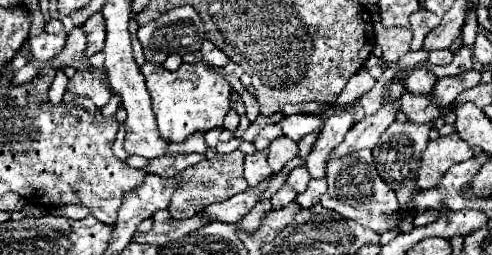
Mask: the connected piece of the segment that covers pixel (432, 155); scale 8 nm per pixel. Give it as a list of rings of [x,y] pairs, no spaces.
[[[454,132],[444,138],[436,138],[428,142],[428,148],[422,154],[420,170],[418,170],[418,186],[432,188],[440,182],[442,174],[448,172],[458,162],[472,158],[472,148]]]

